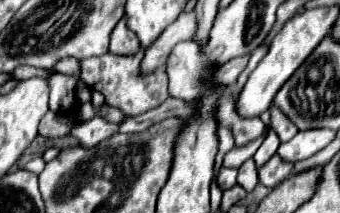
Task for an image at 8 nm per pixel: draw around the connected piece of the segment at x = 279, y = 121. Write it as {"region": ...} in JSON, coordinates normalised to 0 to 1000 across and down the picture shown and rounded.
{"region":[[[800,488],[794,498],[794,545],[800,545],[800,573],[794,573],[794,601],[818,629],[824,667],[847,667],[853,648],[871,638],[871,592],[859,592],[859,573],[847,554],[835,554],[835,535],[824,535],[824,516]]]}

